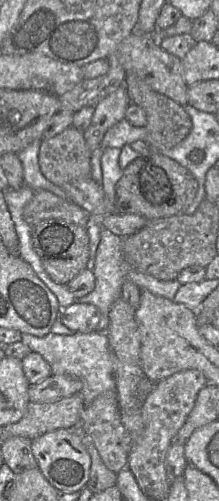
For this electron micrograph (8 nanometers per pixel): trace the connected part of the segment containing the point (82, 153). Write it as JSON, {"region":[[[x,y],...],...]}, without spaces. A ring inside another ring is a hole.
{"region":[[[70,126],[41,141],[39,167],[47,180],[61,187],[72,180],[91,177],[91,156],[84,132]]]}

